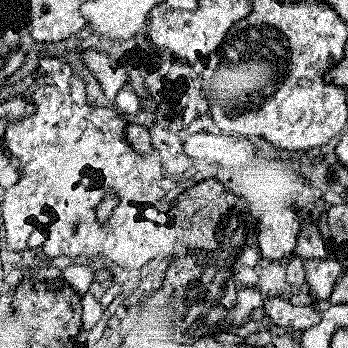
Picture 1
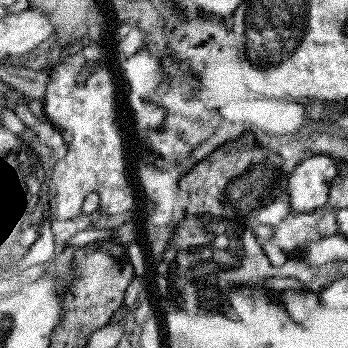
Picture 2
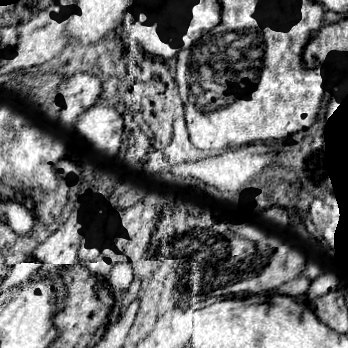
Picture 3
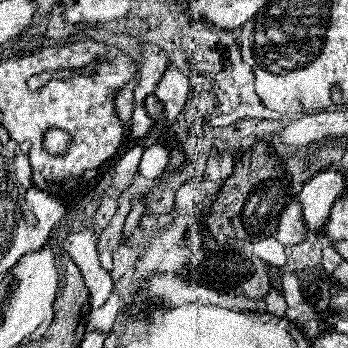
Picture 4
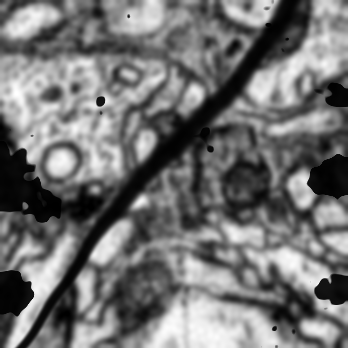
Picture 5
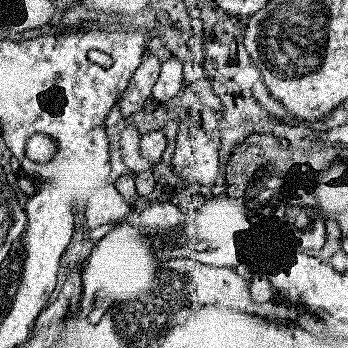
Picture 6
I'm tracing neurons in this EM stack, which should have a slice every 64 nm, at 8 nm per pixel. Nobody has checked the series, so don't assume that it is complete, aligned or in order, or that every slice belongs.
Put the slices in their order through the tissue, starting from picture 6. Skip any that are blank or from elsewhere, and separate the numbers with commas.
6, 5, 4, 3, 2, 1

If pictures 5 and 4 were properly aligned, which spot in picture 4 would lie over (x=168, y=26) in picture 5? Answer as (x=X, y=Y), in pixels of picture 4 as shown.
(x=142, y=9)

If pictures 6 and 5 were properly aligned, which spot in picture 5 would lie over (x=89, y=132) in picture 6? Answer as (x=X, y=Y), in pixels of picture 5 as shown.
(x=102, y=143)

